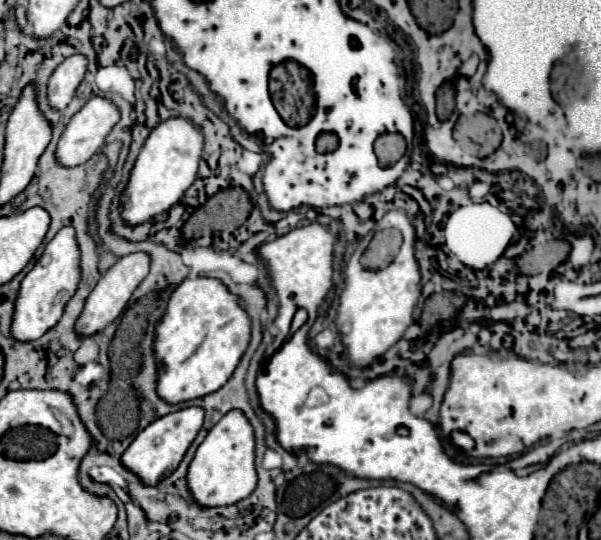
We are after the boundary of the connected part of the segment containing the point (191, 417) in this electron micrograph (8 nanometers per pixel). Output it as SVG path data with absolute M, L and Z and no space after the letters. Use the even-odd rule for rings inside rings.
M199 406L183 408L183 410L157 418L145 430L141 430L137 434L137 438L131 442L131 446L123 452L123 456L121 456L123 466L129 468L131 472L135 472L145 484L157 484L157 480L169 476L179 466L187 448L191 446L197 432L201 430L203 418L205 418L205 410Z

